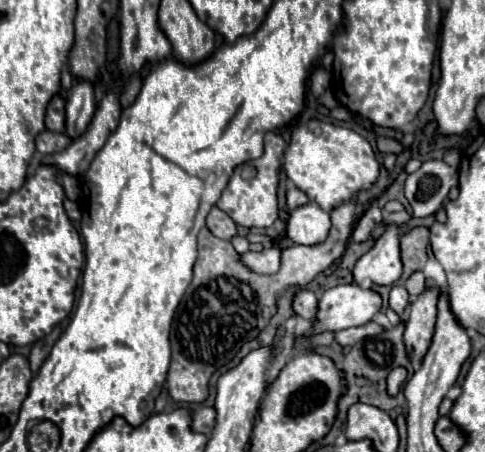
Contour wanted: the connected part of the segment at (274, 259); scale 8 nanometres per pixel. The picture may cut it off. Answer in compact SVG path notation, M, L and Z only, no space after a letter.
M278 246L264 248L262 252L244 252L244 264L258 274L276 274L282 264L282 250Z

